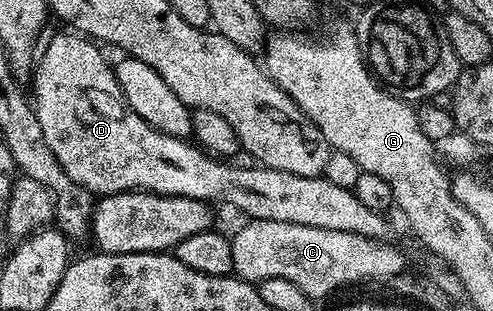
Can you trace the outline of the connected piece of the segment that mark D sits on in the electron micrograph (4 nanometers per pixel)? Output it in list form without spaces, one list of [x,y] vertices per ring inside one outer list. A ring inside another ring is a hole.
[[[79,34],[56,35],[48,44],[43,44],[34,67],[36,95],[34,106],[38,125],[42,125],[42,137],[50,145],[58,165],[78,185],[91,191],[93,196],[117,195],[119,191],[148,191],[151,195],[177,195],[202,199],[209,205],[229,203],[237,207],[249,220],[269,219],[270,221],[290,222],[294,225],[314,226],[319,229],[344,230],[361,234],[362,237],[387,240],[388,223],[383,214],[362,205],[351,187],[334,185],[334,181],[319,175],[298,177],[294,173],[282,173],[282,169],[270,169],[259,165],[239,167],[236,161],[209,155],[195,142],[188,139],[170,137],[142,121],[126,101],[116,80],[113,64],[104,60],[93,40]]]

